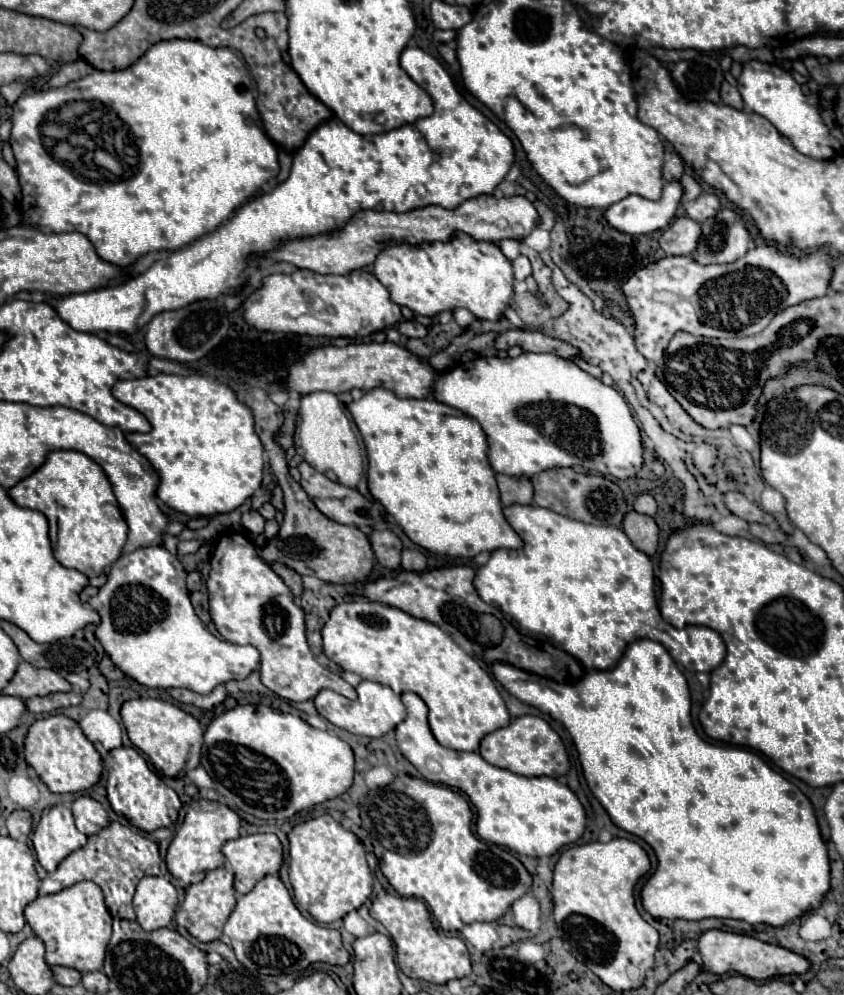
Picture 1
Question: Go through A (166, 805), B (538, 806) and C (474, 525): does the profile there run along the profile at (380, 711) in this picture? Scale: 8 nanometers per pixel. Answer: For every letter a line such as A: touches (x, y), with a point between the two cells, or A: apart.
A: apart
B: touches (405, 711)
C: apart

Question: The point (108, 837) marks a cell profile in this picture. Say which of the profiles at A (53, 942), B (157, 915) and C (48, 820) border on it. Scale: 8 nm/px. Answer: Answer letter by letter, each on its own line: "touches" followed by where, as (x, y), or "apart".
A: touches (82, 881)
B: touches (135, 892)
C: touches (68, 855)

